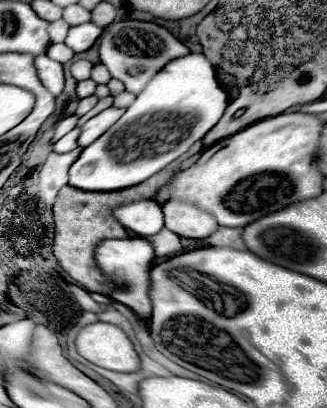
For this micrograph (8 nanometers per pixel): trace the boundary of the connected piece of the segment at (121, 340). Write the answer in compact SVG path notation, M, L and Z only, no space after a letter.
M96 322L80 330L76 338L76 350L88 362L116 372L138 372L140 356L134 344L114 324Z

